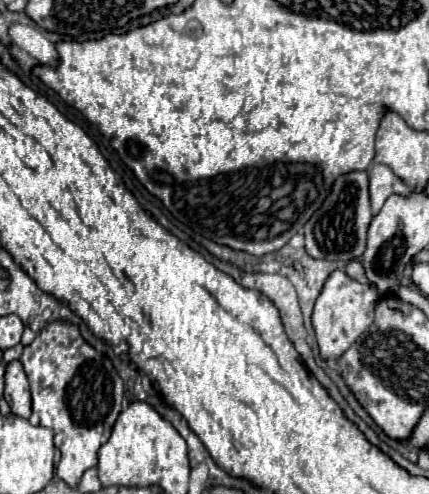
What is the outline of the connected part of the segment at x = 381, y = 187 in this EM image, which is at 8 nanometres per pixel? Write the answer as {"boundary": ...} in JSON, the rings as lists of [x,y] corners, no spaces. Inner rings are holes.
{"boundary":[[[374,164],[368,170],[370,176],[370,202],[372,202],[372,214],[378,214],[378,210],[384,206],[386,198],[390,194],[410,194],[412,190],[398,178],[394,172],[384,164]]]}

